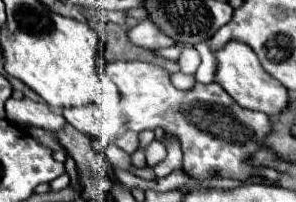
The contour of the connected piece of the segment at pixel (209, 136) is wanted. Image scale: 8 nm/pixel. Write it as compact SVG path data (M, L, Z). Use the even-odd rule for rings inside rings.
M112 61L102 71L120 91L120 107L126 117L126 127L134 133L162 127L168 135L174 133L182 143L182 169L194 179L232 177L248 179L256 167L246 163L248 155L266 145L270 119L260 111L242 109L218 83L196 83L190 91L178 91L164 69L142 61Z

